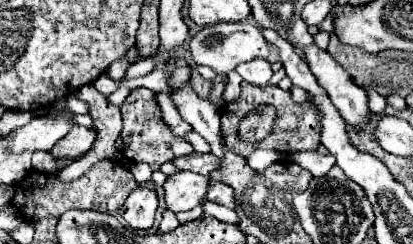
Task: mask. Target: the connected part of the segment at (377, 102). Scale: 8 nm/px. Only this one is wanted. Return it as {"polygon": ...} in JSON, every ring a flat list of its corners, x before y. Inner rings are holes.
{"polygon":[[367,91,367,93,369,93,369,107,371,107,371,111,375,111,375,113,385,111,385,107,387,107,387,99,381,97,381,95,375,93,375,91]]}

